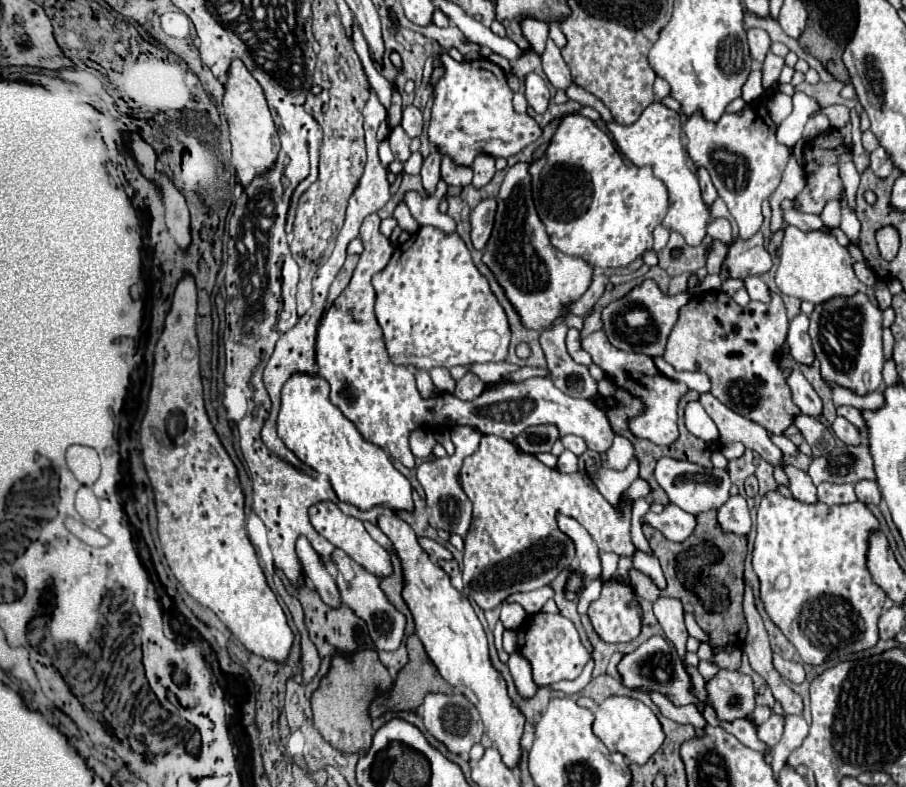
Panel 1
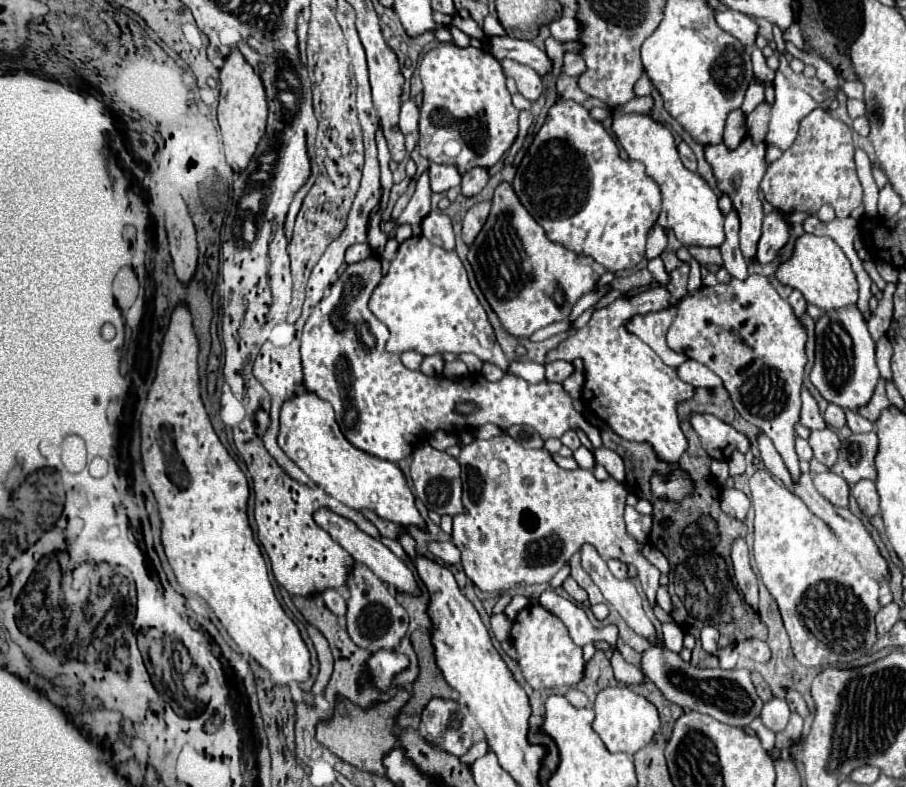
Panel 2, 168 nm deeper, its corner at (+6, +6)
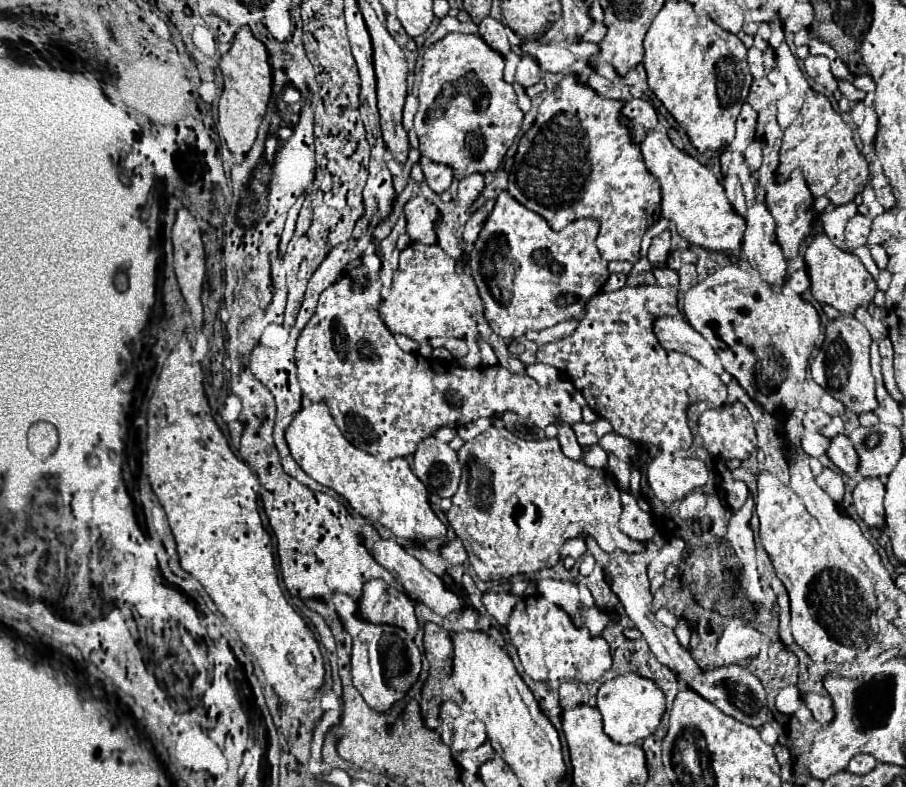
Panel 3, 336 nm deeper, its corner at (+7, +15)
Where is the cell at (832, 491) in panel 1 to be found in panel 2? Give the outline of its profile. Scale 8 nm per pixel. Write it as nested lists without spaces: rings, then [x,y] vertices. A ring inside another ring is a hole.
[[[824,472],[824,474],[814,474],[814,486],[816,490],[834,506],[848,506],[848,484],[844,482],[844,478],[832,474],[832,472]]]

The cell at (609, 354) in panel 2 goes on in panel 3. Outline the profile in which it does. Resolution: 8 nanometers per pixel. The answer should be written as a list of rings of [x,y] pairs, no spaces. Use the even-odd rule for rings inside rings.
[[[637,283],[623,285],[609,293],[595,293],[585,303],[577,329],[563,339],[539,345],[537,359],[565,371],[573,379],[573,385],[583,393],[587,405],[597,415],[605,417],[617,435],[631,441],[647,441],[665,451],[679,451],[691,447],[693,443],[685,415],[687,407],[697,399],[709,399],[715,405],[725,405],[727,387],[719,375],[705,369],[699,361],[683,353],[661,349],[651,331],[651,321],[655,315],[679,315],[675,285],[661,287],[657,283]]]

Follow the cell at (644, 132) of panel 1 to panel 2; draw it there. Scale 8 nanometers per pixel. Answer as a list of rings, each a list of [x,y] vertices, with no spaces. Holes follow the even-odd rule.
[[[620,114],[614,118],[612,130],[622,148],[628,152],[628,156],[632,160],[642,162],[646,166],[646,174],[662,190],[662,210],[658,224],[664,230],[674,230],[676,238],[686,246],[720,248],[726,236],[724,214],[718,208],[718,196],[700,174],[684,168],[670,130],[652,120],[648,114]]]

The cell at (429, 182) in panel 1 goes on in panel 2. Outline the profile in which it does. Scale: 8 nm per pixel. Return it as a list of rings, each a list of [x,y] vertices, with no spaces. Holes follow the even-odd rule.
[[[424,172],[418,182],[416,182],[416,192],[414,196],[410,198],[406,210],[400,214],[398,222],[400,224],[410,224],[412,226],[412,234],[414,236],[420,236],[422,230],[420,230],[420,222],[430,214],[430,178],[428,178],[428,172]]]

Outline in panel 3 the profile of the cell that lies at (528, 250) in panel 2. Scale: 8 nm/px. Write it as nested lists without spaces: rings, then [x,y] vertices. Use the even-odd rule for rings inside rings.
[[[507,189],[499,191],[477,239],[469,245],[471,249],[467,249],[467,265],[481,291],[491,329],[505,339],[517,339],[531,329],[541,331],[567,317],[579,317],[587,299],[609,277],[607,261],[595,247],[597,229],[599,223],[595,219],[575,219],[565,229],[553,231],[539,213],[521,205]]]

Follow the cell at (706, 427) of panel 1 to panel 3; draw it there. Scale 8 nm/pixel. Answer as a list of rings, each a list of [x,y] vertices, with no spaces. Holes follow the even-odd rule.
[[[741,403],[703,411],[697,417],[697,435],[719,459],[745,459],[757,443],[753,421]]]

